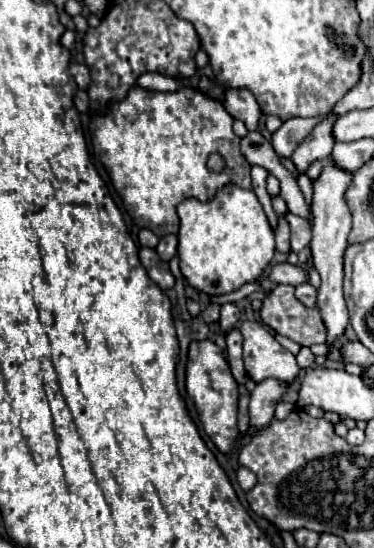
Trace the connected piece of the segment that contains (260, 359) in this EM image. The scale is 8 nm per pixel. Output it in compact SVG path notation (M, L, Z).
M246 320L240 324L244 336L244 366L254 382L264 378L278 378L292 382L300 372L296 356L286 350L278 340L260 324Z

